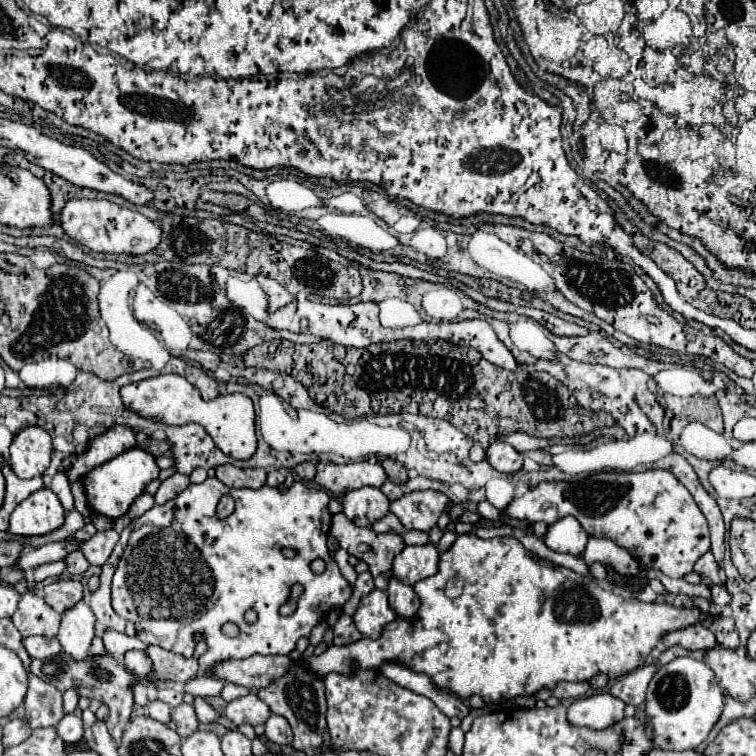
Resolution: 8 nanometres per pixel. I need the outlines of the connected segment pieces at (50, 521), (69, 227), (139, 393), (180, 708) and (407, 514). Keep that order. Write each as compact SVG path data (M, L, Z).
M43 487L15 507L11 513L9 533L23 537L47 535L59 529L63 521L65 511L59 497L49 487Z
M71 199L65 205L65 233L95 253L143 255L161 243L161 227L135 209L103 199Z
M177 373L149 377L137 383L129 383L121 387L123 405L147 419L161 421L165 425L185 425L185 423L199 423L207 429L213 437L215 445L233 459L249 459L257 451L257 437L255 437L255 407L253 401L243 393L219 395L211 401L201 399L199 391Z
M181 703L177 705L173 711L171 711L171 721L169 721L169 727L181 735L183 739L189 737L193 731L197 731L197 715L195 715L195 709L187 703Z
M411 491L399 497L397 501L391 501L391 513L399 517L405 531L417 529L417 531L429 531L437 525L439 515L449 505L449 499L439 491Z

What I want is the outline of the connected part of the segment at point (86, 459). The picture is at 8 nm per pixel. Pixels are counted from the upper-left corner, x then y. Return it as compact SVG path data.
M113 425L105 433L89 439L89 445L83 453L75 455L75 463L67 469L69 481L77 481L81 475L89 473L93 467L113 459L117 453L135 447L135 431L129 429L127 425Z

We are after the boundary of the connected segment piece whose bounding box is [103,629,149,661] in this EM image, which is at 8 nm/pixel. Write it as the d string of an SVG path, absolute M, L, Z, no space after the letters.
M105 631L103 633L103 643L105 643L105 649L107 653L111 653L113 657L117 657L117 661L123 659L123 655L131 649L139 649L139 651L145 651L149 645L143 643L139 637L129 637L125 633L117 633L117 631Z

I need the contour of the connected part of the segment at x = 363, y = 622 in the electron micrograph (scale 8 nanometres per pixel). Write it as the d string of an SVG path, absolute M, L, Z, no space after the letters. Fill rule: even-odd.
M373 589L369 595L361 597L359 607L353 615L353 621L359 629L361 635L369 637L369 639L377 639L387 623L393 623L397 619L397 613L393 613L393 609L387 603L385 591L381 589Z

